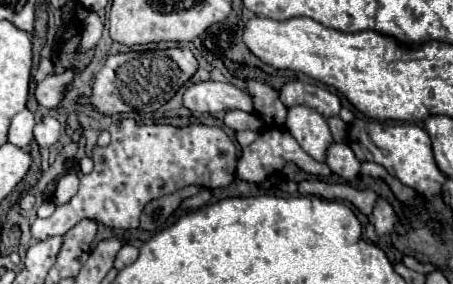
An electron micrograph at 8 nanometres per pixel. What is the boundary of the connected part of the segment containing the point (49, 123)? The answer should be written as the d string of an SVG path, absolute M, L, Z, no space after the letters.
M46 116L40 124L34 126L34 138L42 148L50 148L58 142L62 132L62 124L54 116Z

